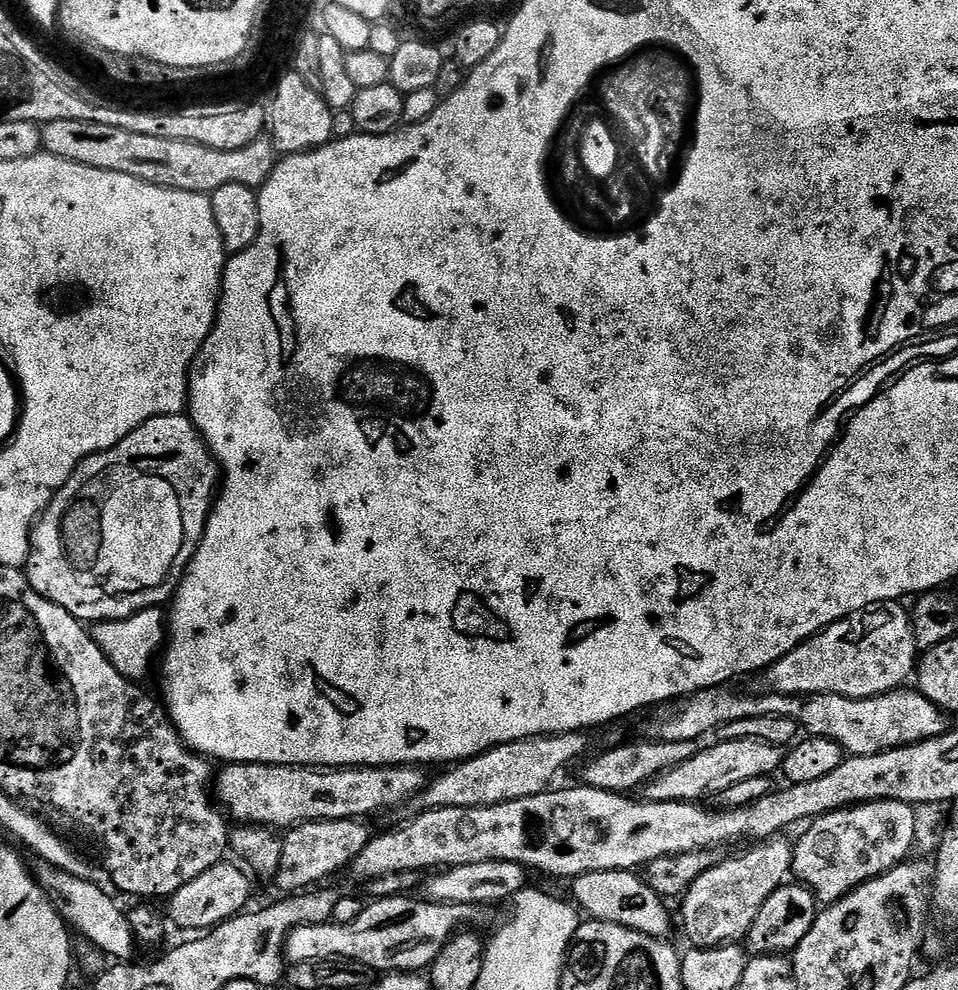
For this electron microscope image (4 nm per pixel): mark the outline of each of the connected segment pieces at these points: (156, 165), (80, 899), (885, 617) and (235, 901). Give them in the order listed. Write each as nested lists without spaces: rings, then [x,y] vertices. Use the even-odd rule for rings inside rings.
[[[67,118],[63,122],[50,122],[41,127],[40,147],[47,155],[57,156],[66,162],[74,162],[98,170],[110,170],[118,174],[130,174],[142,182],[150,182],[163,188],[205,194],[211,194],[214,190],[218,190],[218,186],[226,186],[230,182],[238,182],[240,186],[250,186],[259,190],[268,181],[278,163],[276,145],[268,138],[250,142],[250,146],[242,146],[242,150],[214,150],[194,142],[182,142],[174,138],[154,138],[150,134],[138,134],[118,126],[102,126],[102,122],[93,120],[70,122]]]
[[[40,862],[34,868],[36,883],[44,889],[44,893],[51,898],[52,905],[59,912],[60,917],[69,929],[81,932],[83,939],[104,953],[105,957],[116,962],[128,962],[133,959],[136,952],[138,939],[131,930],[125,909],[120,909],[102,889],[88,880],[83,880],[83,875],[74,872],[64,872],[49,864]]]
[[[899,600],[871,604],[808,640],[765,668],[762,679],[769,693],[807,698],[818,694],[842,694],[851,700],[881,696],[901,687],[918,664],[912,618]]]
[[[221,862],[210,866],[210,870],[198,874],[194,882],[186,882],[186,886],[173,893],[167,901],[168,916],[178,927],[211,930],[219,924],[225,924],[231,916],[240,915],[249,907],[248,899],[252,896],[253,877],[239,863],[228,863]]]

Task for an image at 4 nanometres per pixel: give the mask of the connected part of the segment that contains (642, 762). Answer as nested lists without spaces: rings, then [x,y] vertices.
[[[641,738],[633,744],[620,744],[617,748],[612,748],[609,752],[604,752],[601,756],[596,756],[584,769],[580,776],[583,787],[594,790],[606,790],[607,792],[618,792],[621,794],[632,794],[643,789],[660,772],[670,770],[674,766],[682,766],[686,758],[690,758],[698,751],[697,745],[693,741],[686,742],[666,742],[665,740],[650,740]]]

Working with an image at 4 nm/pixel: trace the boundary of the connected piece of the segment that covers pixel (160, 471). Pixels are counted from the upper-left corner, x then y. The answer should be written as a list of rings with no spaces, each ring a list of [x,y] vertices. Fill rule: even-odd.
[[[191,415],[155,416],[150,418],[142,426],[138,426],[126,438],[122,438],[114,447],[105,452],[95,452],[93,456],[87,456],[74,470],[74,474],[65,484],[56,491],[56,496],[48,503],[48,509],[40,515],[32,529],[32,542],[28,546],[28,563],[26,575],[30,586],[38,594],[46,599],[53,600],[58,606],[62,606],[74,619],[81,622],[103,622],[106,620],[126,620],[135,616],[143,608],[164,606],[171,601],[174,589],[180,585],[184,577],[184,570],[192,561],[192,555],[200,545],[200,539],[204,536],[204,527],[208,516],[212,513],[214,497],[218,492],[218,485],[222,480],[222,472],[218,467],[216,458],[208,449],[204,436],[192,422]]]

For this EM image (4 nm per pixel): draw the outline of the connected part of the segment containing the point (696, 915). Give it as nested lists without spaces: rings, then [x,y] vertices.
[[[771,838],[757,843],[745,856],[736,856],[733,860],[721,859],[706,874],[702,874],[688,887],[680,904],[680,920],[684,923],[684,932],[688,935],[688,944],[693,948],[718,948],[722,944],[734,944],[743,941],[754,926],[754,918],[758,918],[758,910],[762,910],[762,902],[774,894],[774,890],[781,888],[792,876],[793,841]]]

